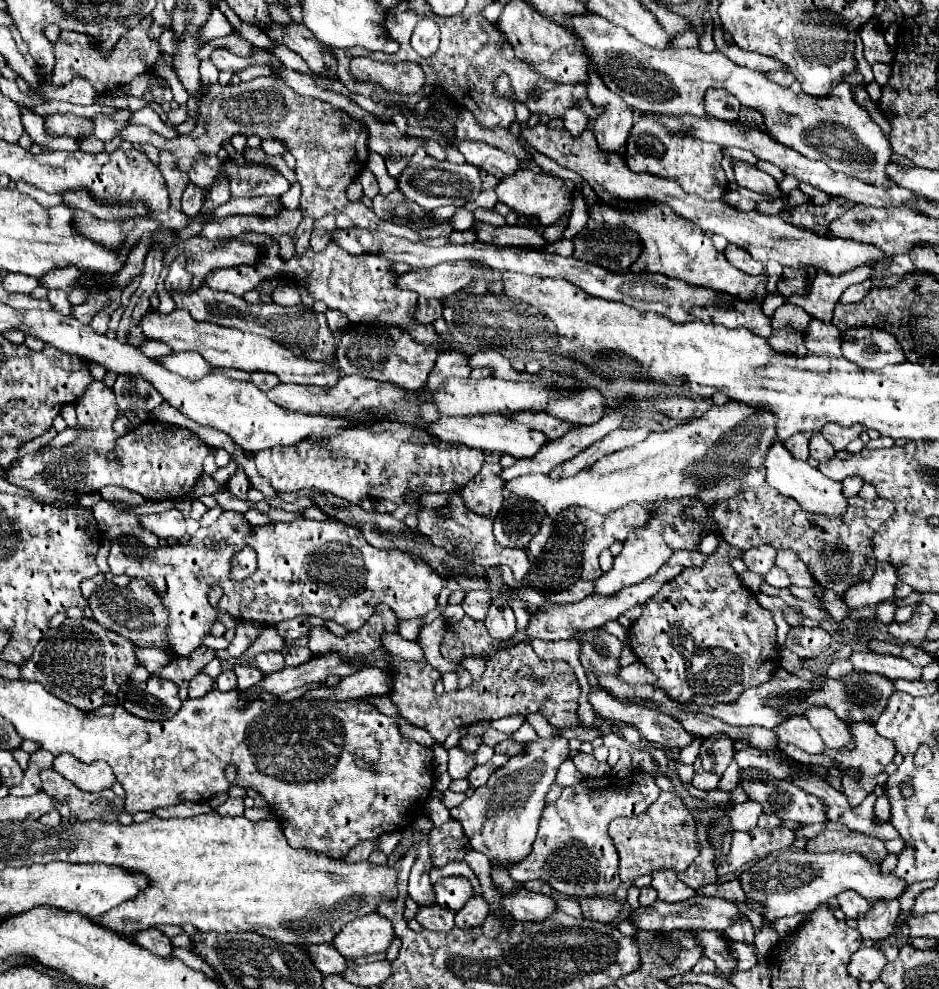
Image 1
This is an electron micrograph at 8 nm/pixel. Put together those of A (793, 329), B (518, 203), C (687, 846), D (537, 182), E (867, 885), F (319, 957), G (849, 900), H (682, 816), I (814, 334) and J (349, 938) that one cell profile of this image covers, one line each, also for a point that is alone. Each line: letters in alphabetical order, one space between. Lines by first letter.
A
B D
C H
E
F
G
I
J

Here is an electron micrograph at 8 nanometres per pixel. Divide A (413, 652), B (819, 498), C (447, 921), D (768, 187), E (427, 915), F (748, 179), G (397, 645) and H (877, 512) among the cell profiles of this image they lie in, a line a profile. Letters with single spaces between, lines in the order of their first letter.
A G
B
C E
D F
H

